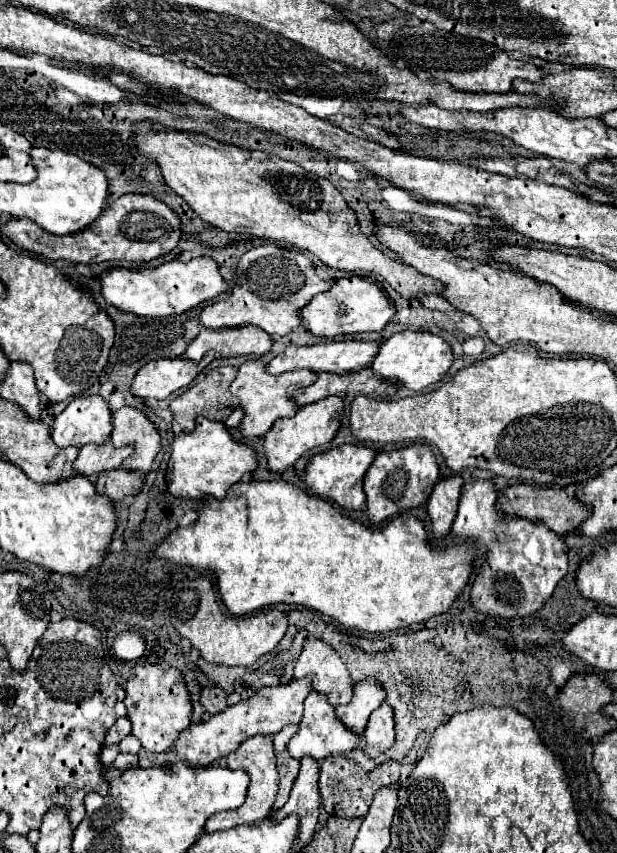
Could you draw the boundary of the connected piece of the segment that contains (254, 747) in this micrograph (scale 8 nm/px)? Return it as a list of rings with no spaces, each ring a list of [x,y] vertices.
[[[256,734],[256,738],[246,738],[228,756],[228,768],[246,770],[250,774],[250,786],[248,786],[246,802],[240,808],[236,808],[236,810],[214,814],[206,822],[206,832],[226,830],[226,828],[234,828],[234,826],[240,826],[240,824],[252,824],[256,820],[264,820],[264,818],[270,816],[270,810],[272,810],[272,804],[274,804],[274,798],[276,798],[276,790],[278,790],[278,770],[276,770],[276,762],[274,762],[272,738],[270,736],[262,736],[262,734]]]

